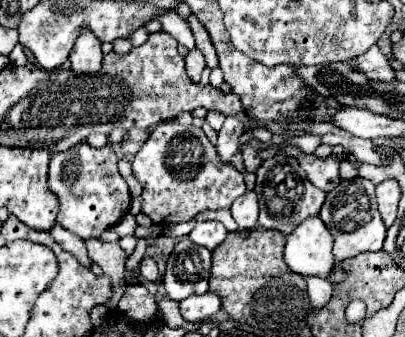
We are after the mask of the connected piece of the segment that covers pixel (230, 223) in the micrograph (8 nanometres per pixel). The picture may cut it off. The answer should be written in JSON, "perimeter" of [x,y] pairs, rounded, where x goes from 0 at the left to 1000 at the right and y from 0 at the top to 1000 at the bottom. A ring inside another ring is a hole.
{"perimeter":[[[543,620],[533,626],[504,626],[484,638],[479,647],[481,659],[504,659],[514,653],[536,653],[553,665],[560,677],[563,688],[590,688],[600,694],[600,700],[610,700],[620,680],[615,682],[595,682],[575,650],[568,620]]]}

